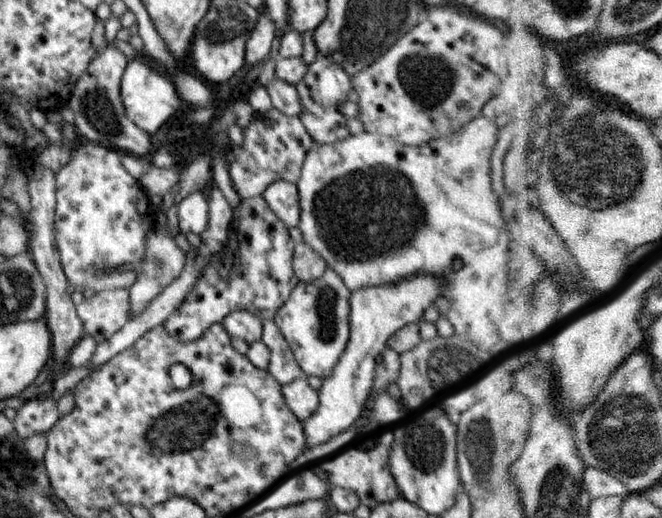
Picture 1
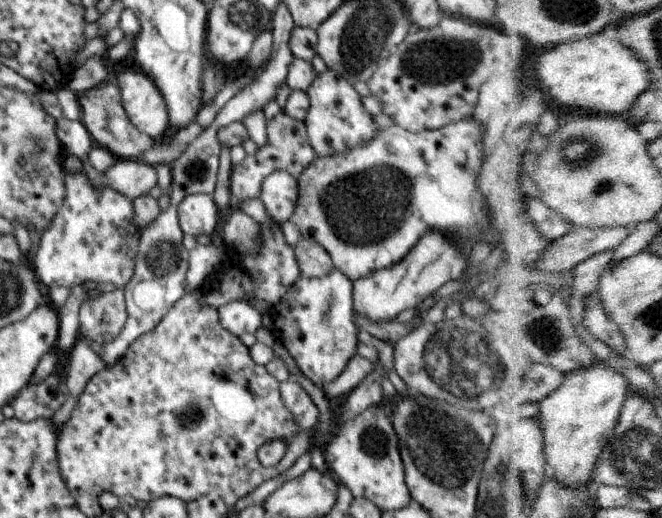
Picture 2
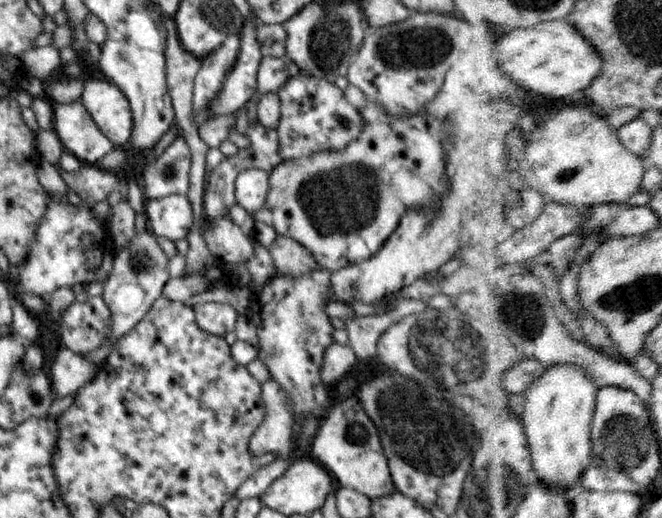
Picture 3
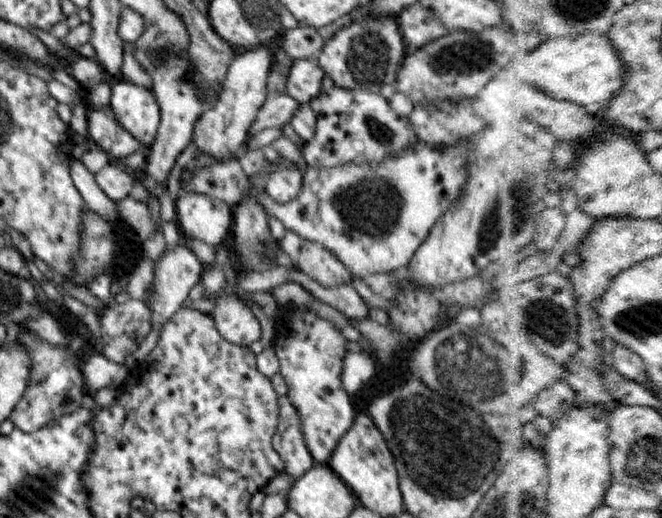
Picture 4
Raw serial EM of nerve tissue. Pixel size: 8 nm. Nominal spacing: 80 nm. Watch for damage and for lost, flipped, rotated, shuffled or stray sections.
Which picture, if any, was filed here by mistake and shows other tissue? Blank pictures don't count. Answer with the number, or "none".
none

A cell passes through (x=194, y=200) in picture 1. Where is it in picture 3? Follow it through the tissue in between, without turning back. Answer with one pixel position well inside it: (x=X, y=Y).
(x=172, y=217)

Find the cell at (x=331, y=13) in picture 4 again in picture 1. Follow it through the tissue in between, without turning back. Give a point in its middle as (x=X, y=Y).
(x=308, y=8)

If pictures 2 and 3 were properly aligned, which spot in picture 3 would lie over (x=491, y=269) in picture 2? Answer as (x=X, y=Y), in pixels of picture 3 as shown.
(x=465, y=257)

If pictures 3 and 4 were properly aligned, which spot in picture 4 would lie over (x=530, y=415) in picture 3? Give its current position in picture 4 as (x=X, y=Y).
(x=550, y=433)

